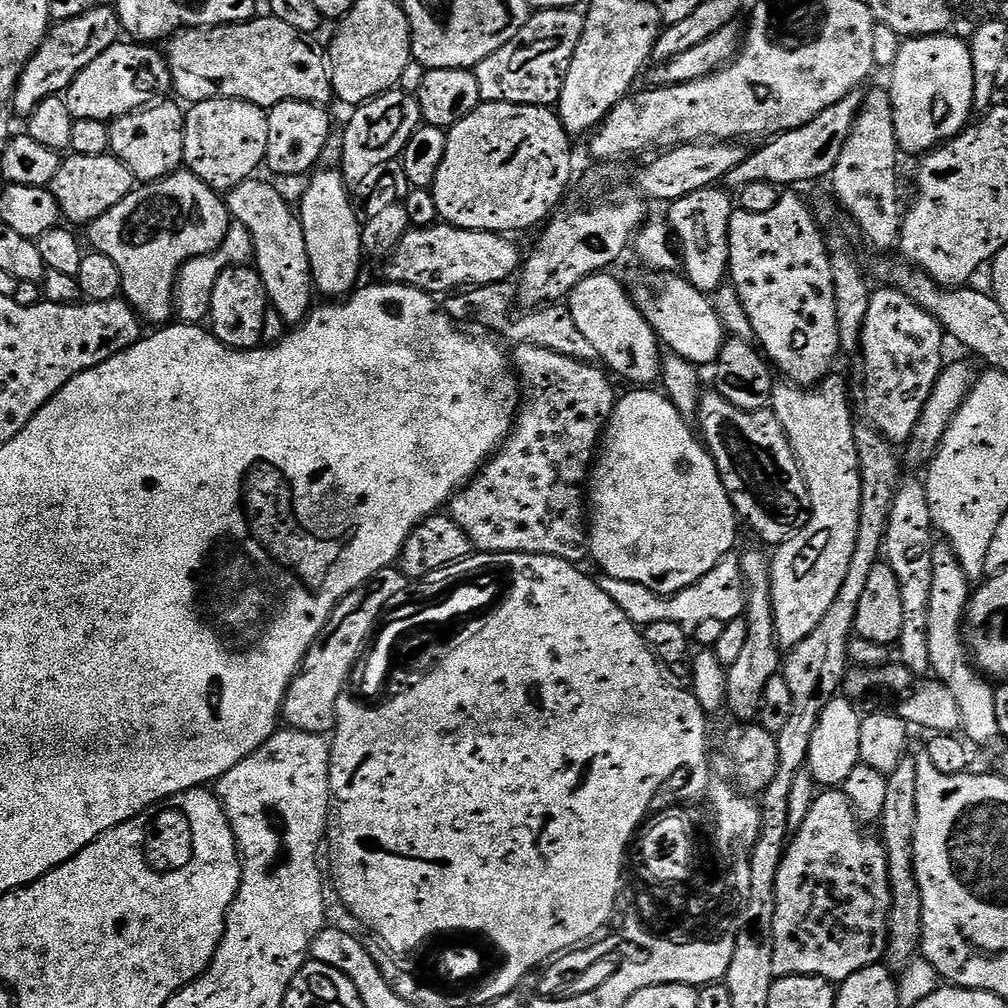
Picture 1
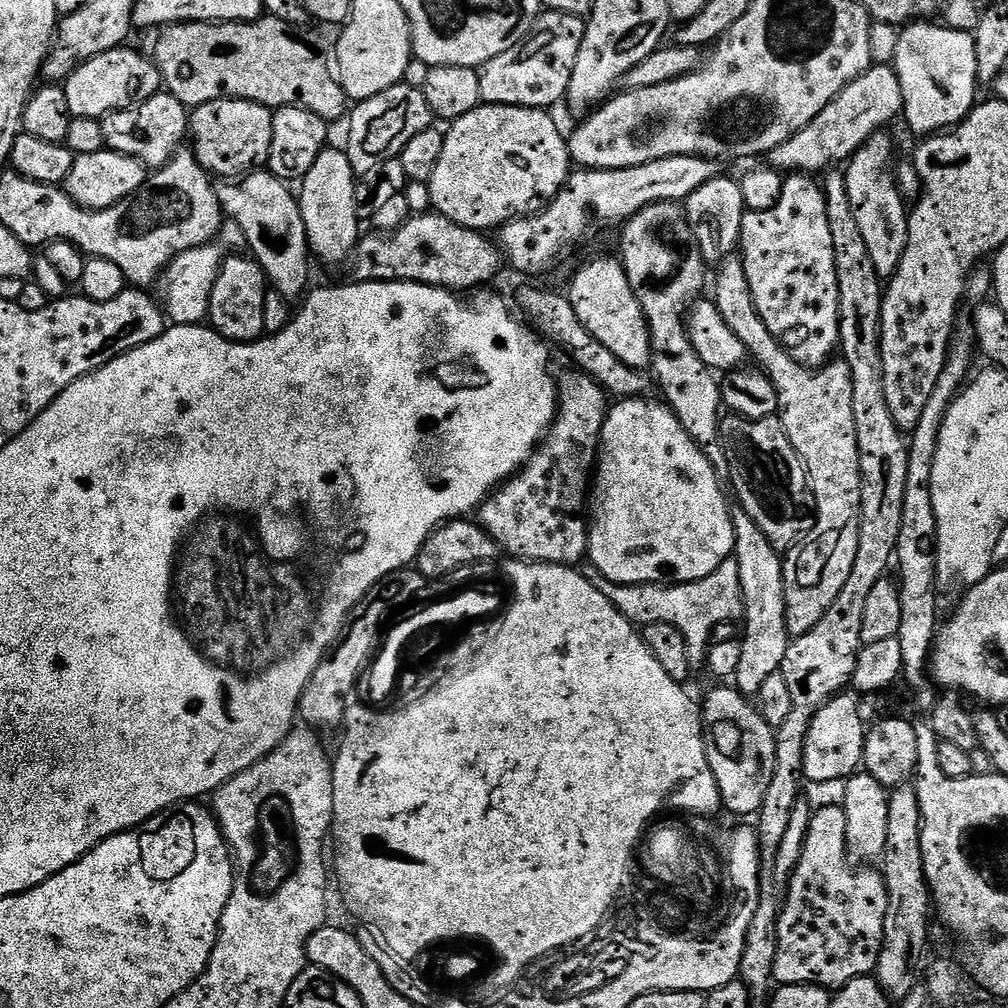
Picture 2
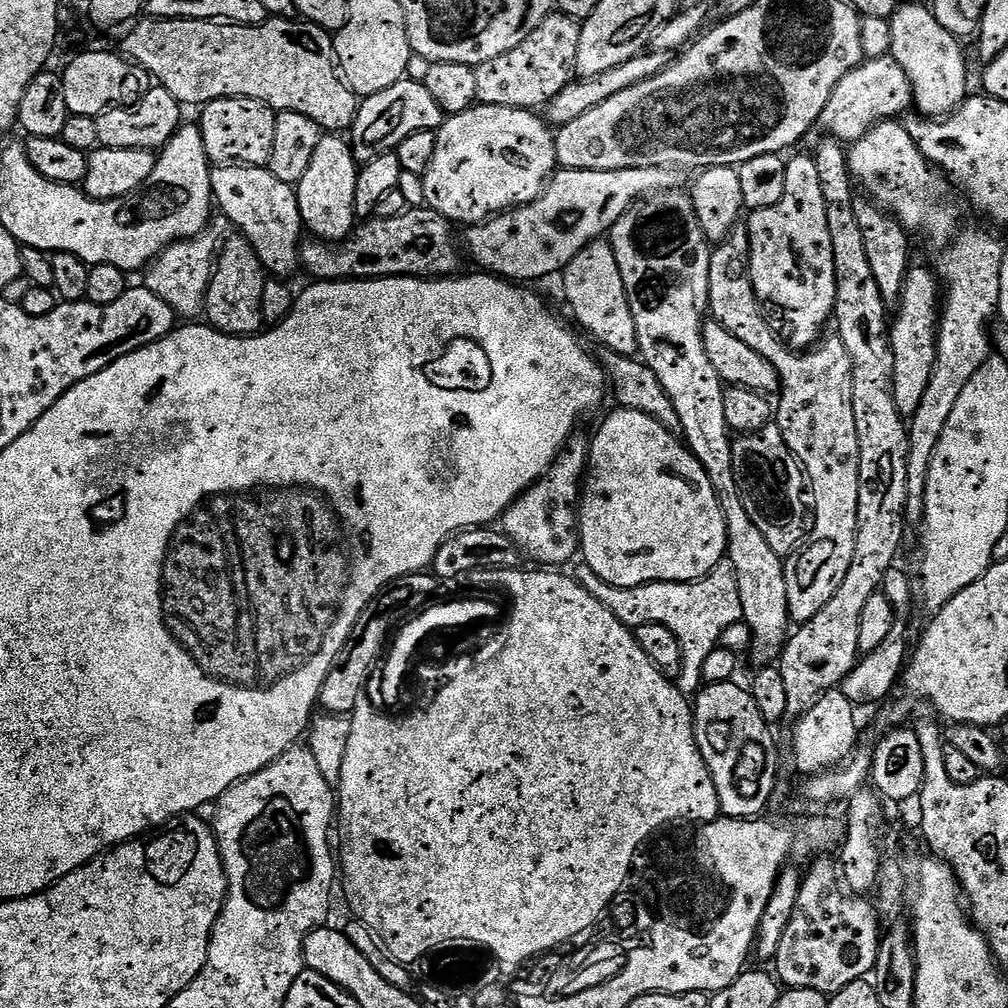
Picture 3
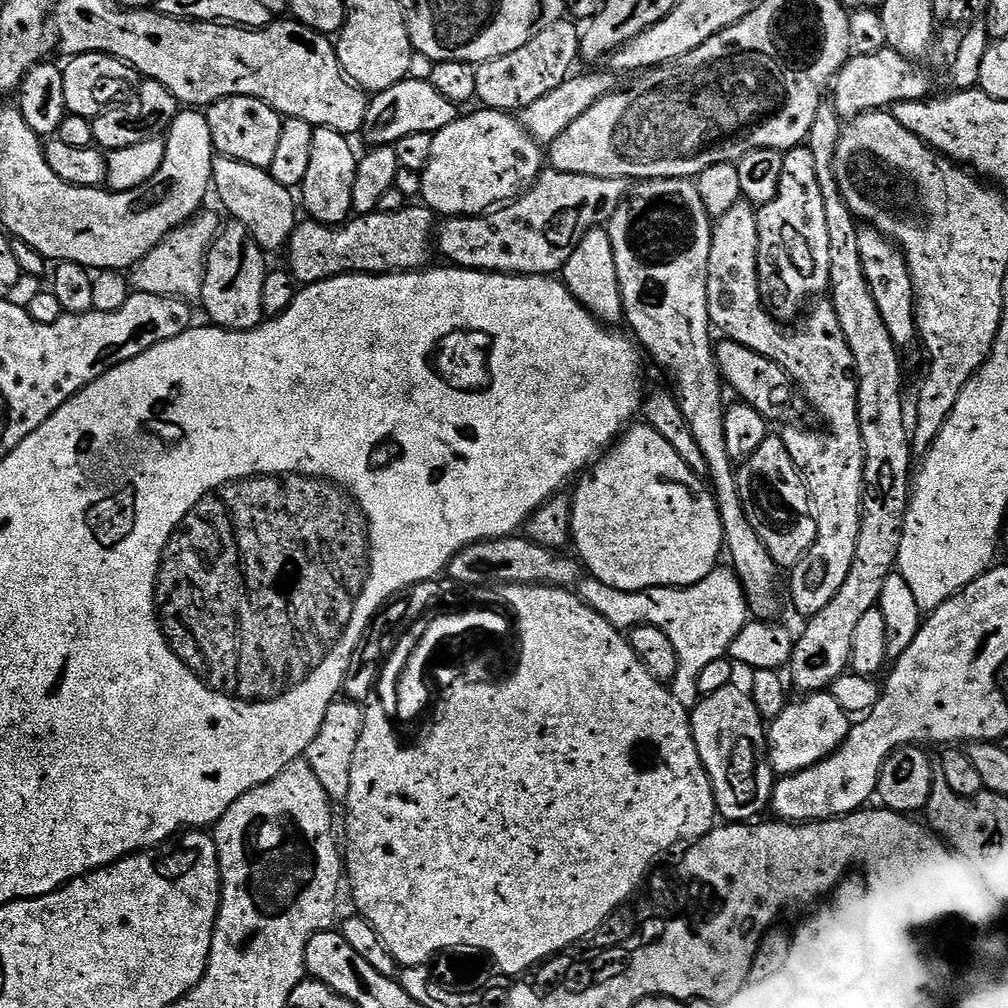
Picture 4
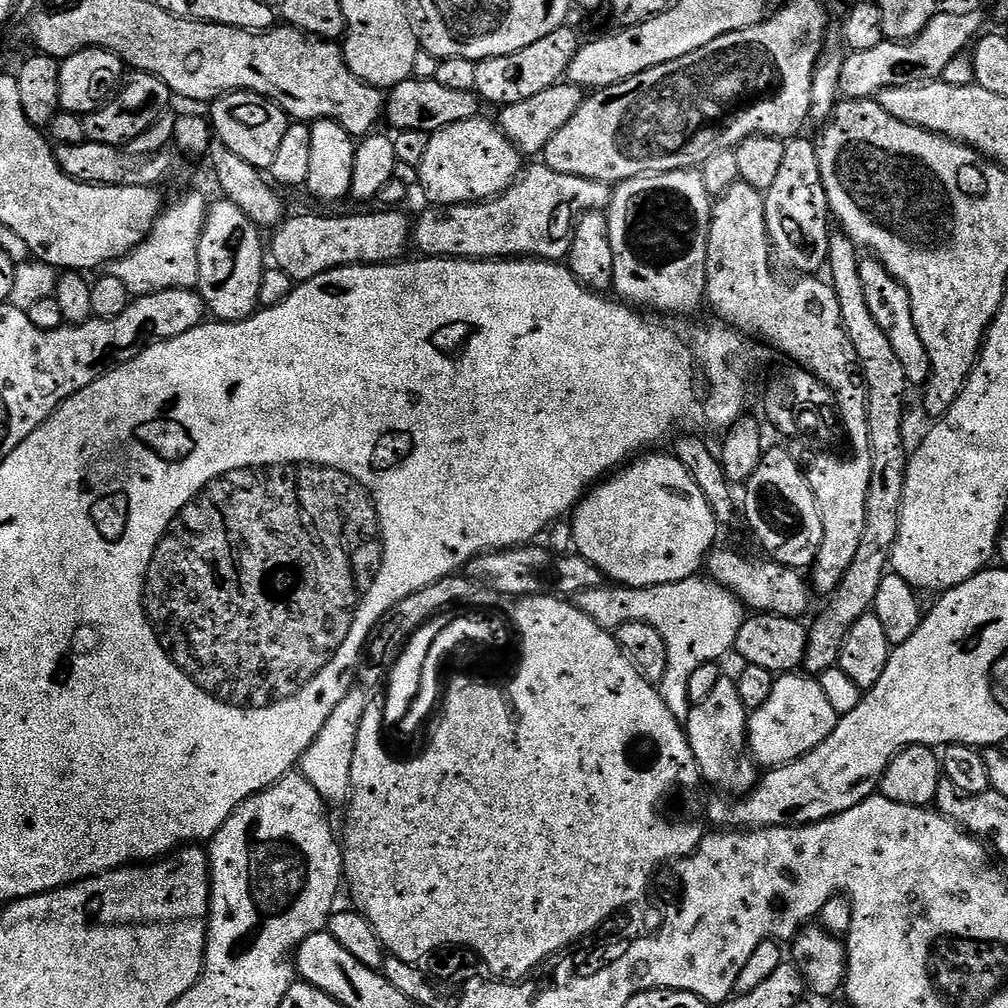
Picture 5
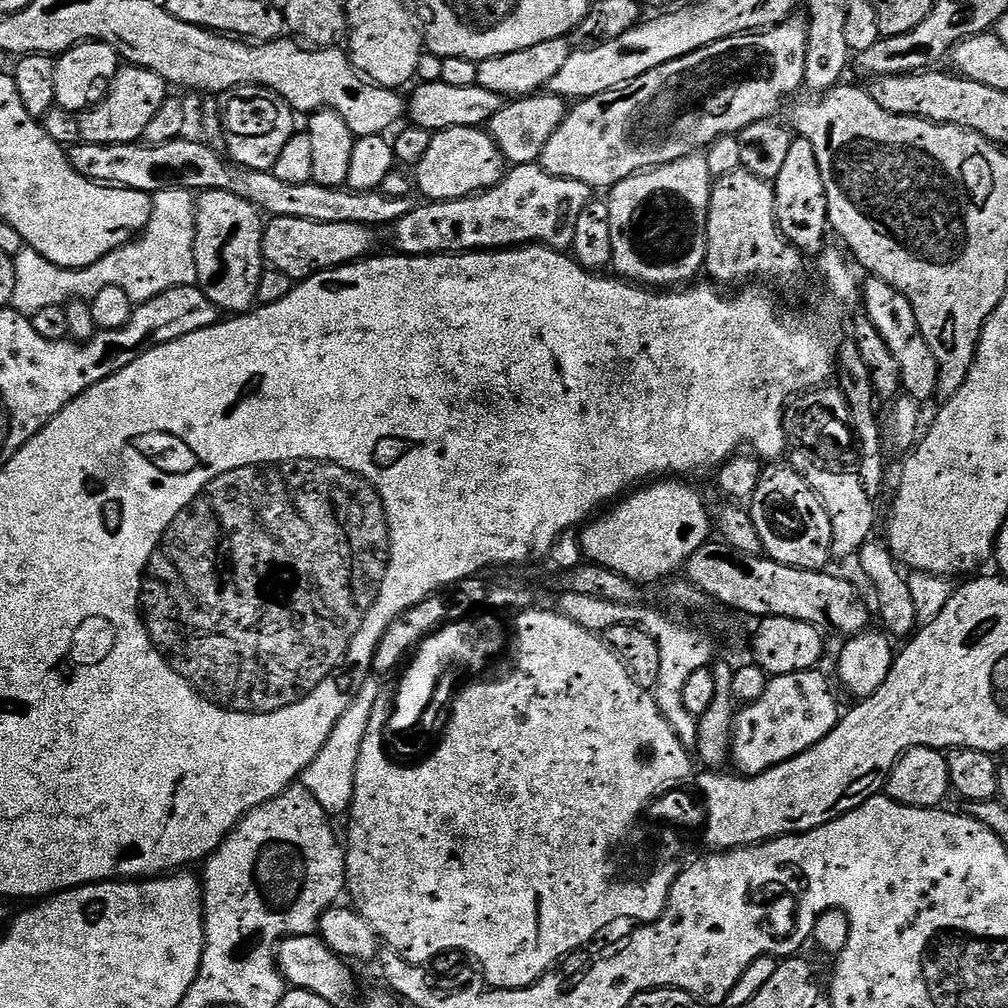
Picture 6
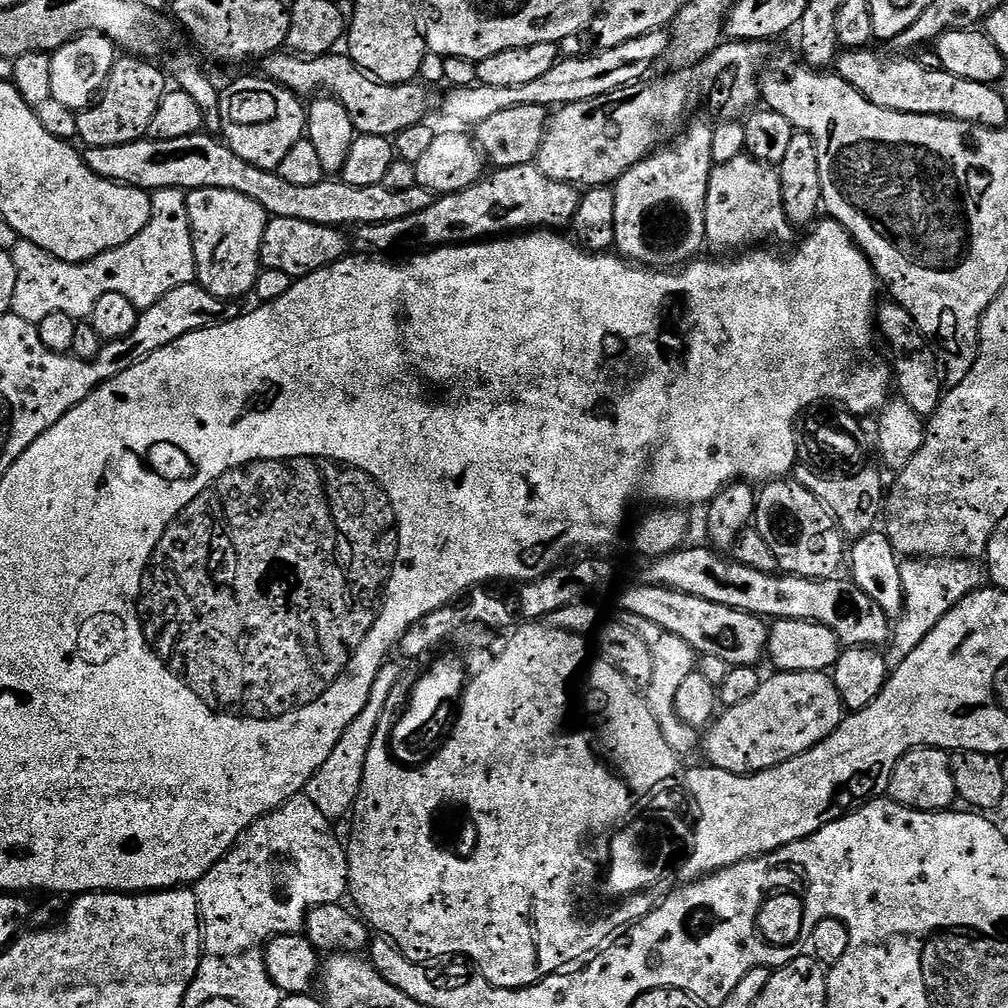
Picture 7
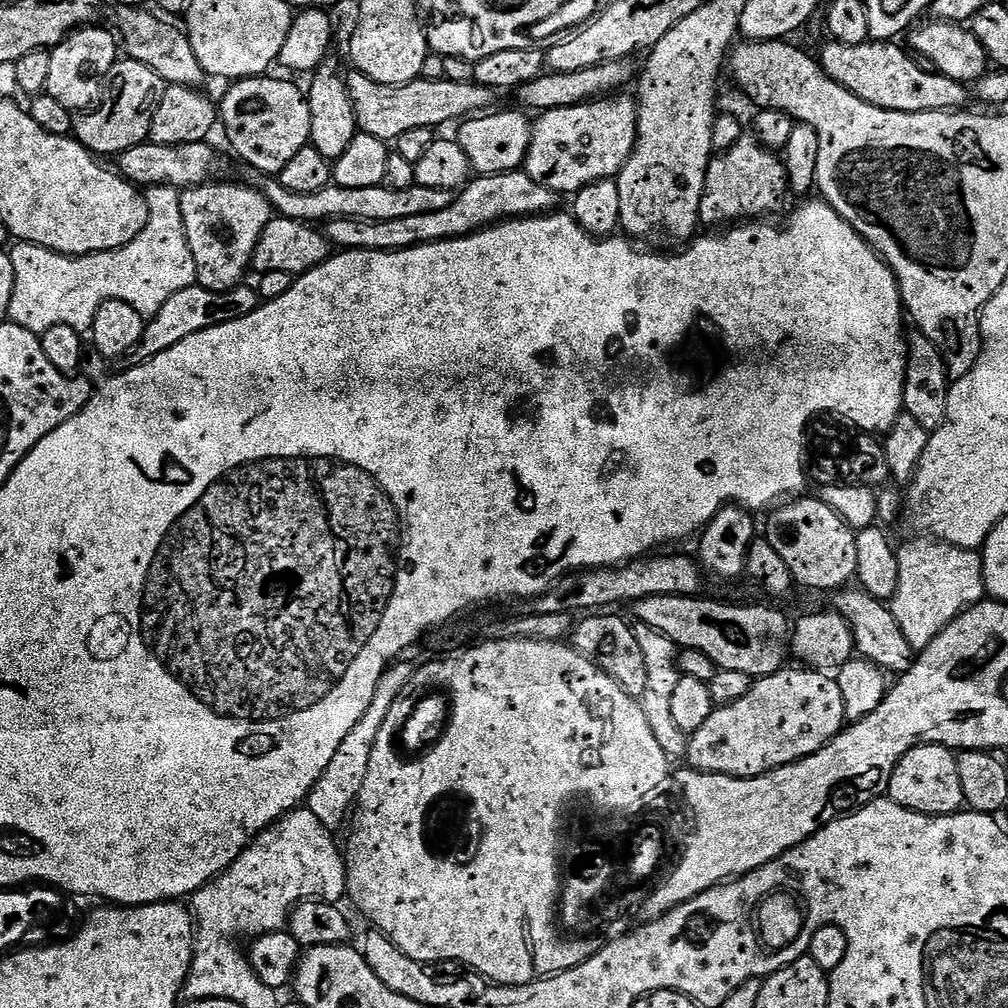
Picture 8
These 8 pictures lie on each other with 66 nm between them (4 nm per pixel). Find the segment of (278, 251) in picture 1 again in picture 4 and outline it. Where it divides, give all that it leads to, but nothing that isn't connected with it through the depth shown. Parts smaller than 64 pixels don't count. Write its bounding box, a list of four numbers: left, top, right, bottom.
[211,155,298,254]

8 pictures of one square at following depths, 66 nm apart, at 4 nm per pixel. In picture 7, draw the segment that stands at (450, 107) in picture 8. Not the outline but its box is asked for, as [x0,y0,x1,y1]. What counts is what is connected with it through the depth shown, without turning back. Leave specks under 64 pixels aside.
[263,50,429,138]

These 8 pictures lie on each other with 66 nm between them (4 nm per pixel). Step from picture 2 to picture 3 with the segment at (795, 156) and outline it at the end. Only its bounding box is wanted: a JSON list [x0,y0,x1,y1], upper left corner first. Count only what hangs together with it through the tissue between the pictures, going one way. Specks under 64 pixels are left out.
[818,55,913,142]

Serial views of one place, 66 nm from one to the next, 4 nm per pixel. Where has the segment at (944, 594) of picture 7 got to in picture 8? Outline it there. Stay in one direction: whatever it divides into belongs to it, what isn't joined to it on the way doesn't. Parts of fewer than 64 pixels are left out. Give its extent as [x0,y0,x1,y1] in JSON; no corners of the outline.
[890,537,986,652]

